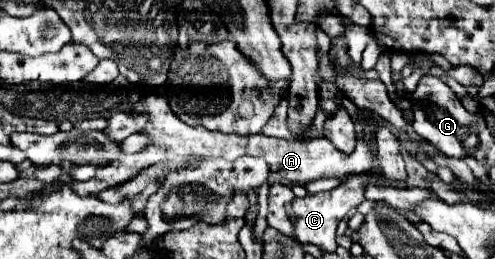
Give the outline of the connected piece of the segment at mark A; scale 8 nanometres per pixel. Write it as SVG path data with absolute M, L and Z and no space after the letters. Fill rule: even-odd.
M256 134L256 136L250 136L250 142L252 142L252 150L248 154L264 158L270 166L270 176L267 180L270 184L292 184L292 182L308 184L318 178L346 178L348 174L370 172L376 162L376 156L366 142L358 142L352 154L338 152L334 144L330 144L330 140L326 138L310 138L302 142L302 140L268 138L264 134Z

